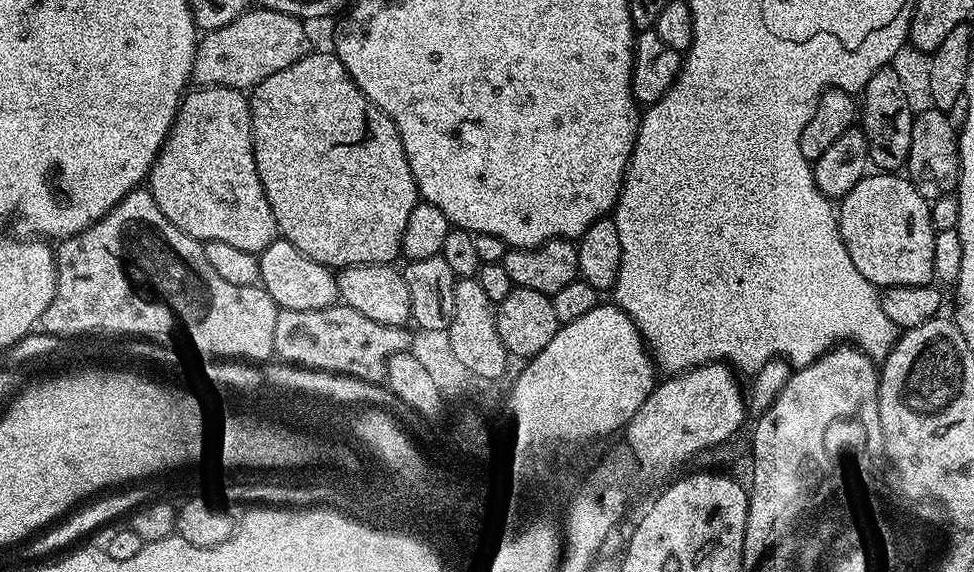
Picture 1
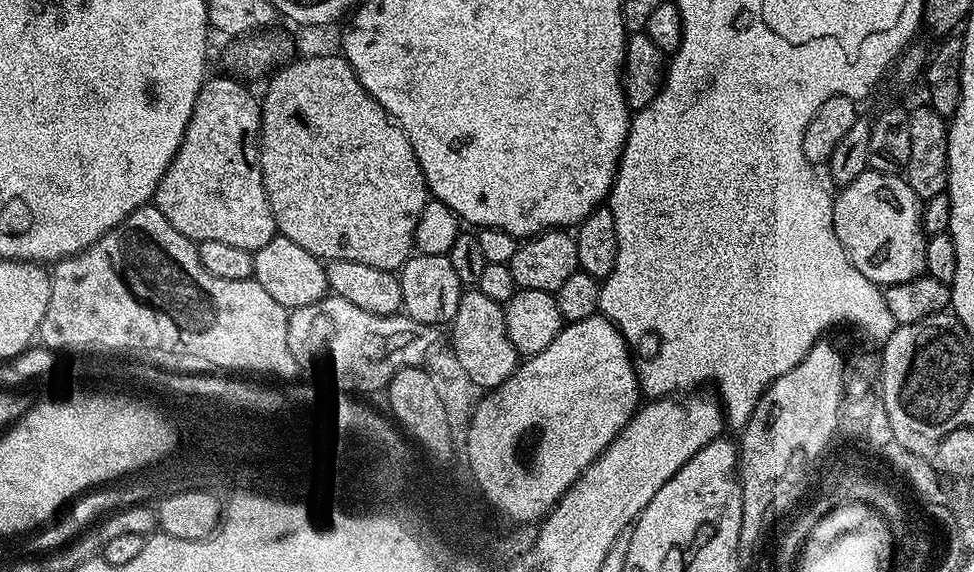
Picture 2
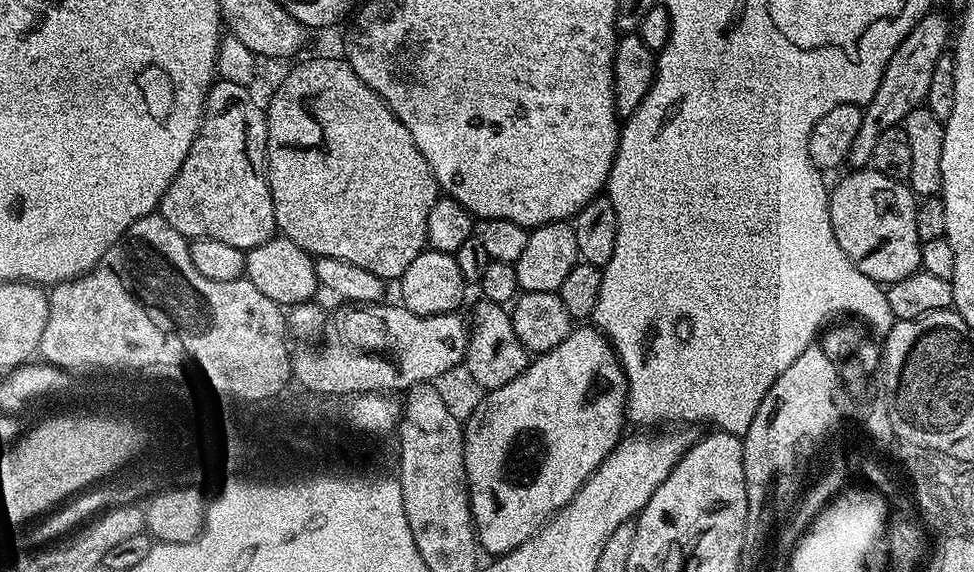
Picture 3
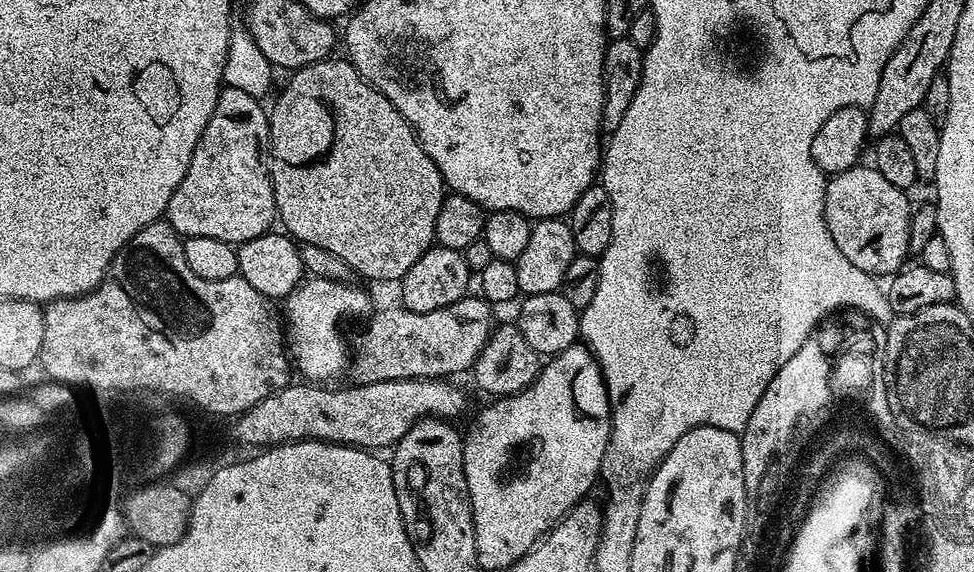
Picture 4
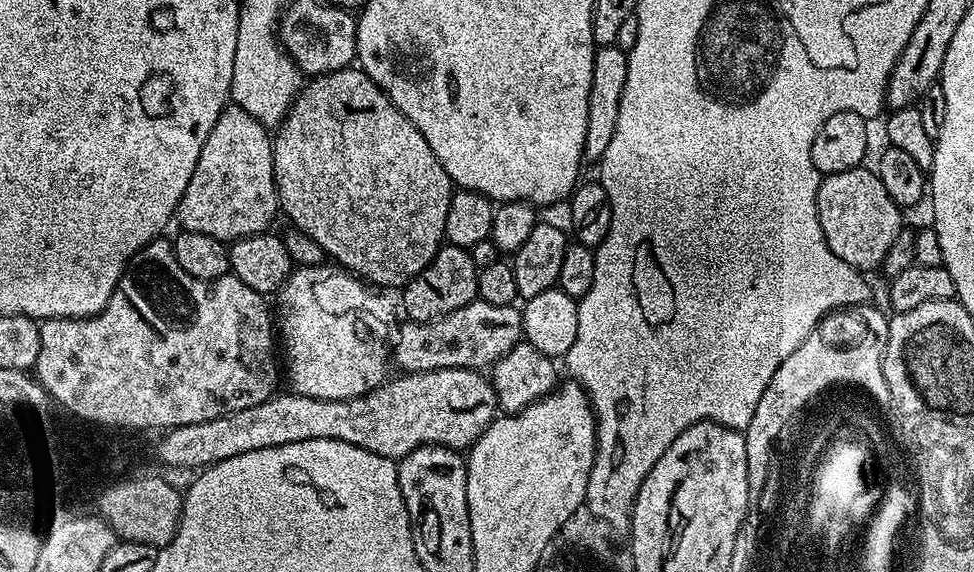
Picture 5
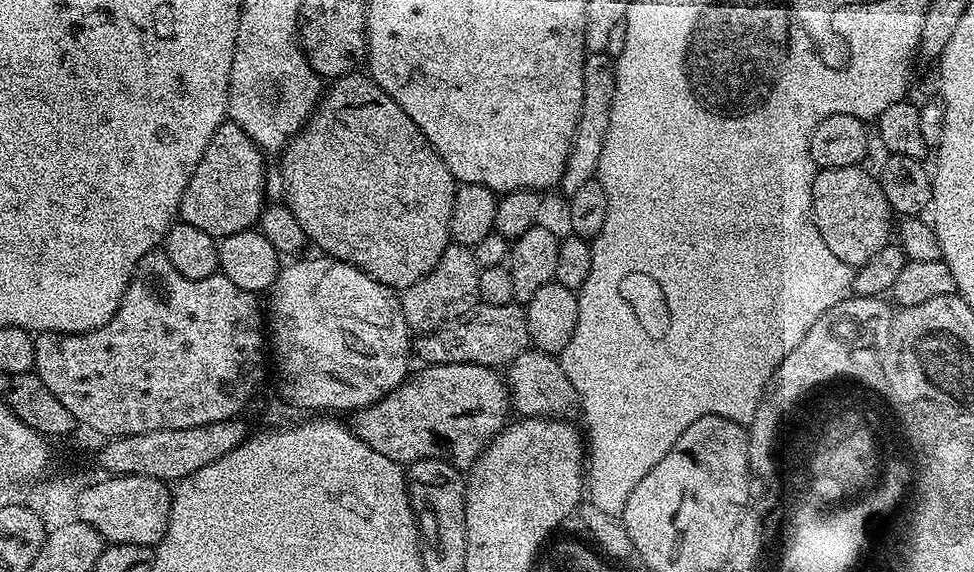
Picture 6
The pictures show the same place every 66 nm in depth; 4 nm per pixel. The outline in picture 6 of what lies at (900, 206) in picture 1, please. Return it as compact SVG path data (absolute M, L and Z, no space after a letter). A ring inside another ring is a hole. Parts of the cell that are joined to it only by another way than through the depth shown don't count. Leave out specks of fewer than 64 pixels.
M863 167L822 168L812 187L812 217L822 242L833 254L849 266L861 266L873 258L890 242L894 232L894 213L882 194L882 186L875 175L863 172Z

